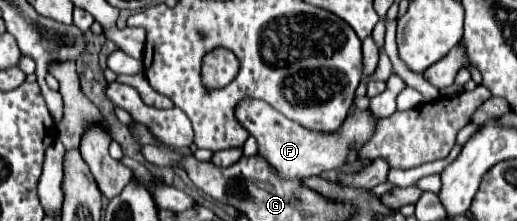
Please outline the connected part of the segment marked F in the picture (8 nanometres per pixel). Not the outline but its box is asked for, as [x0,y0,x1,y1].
[236,100,378,178]

